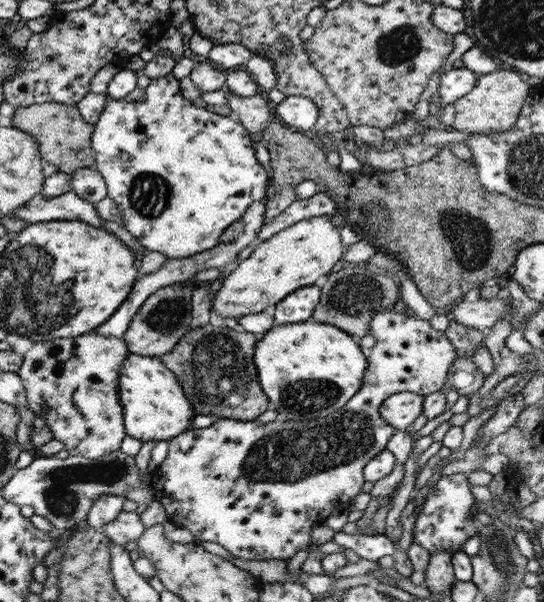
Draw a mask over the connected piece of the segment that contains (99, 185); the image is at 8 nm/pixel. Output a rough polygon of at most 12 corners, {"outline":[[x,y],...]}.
{"outline":[[79,168],[70,191],[95,205],[106,198],[106,184],[97,170]]}

